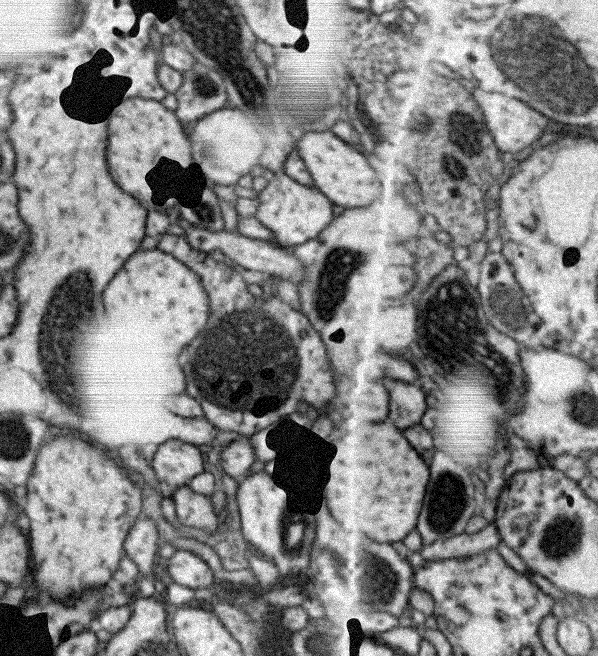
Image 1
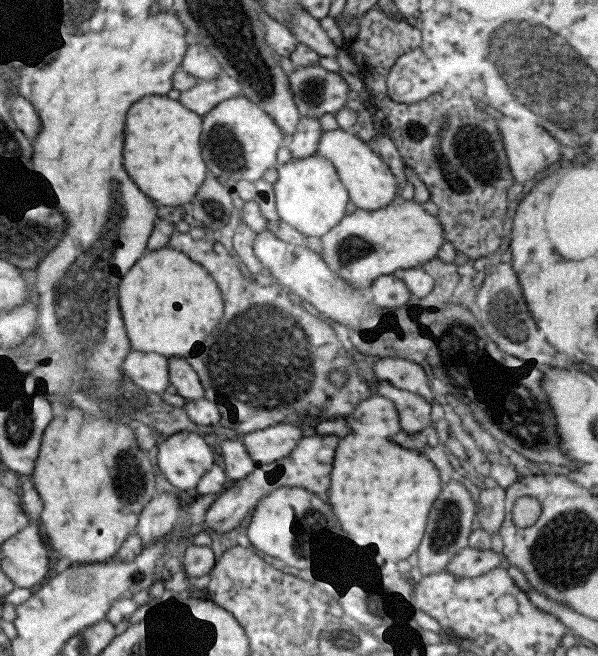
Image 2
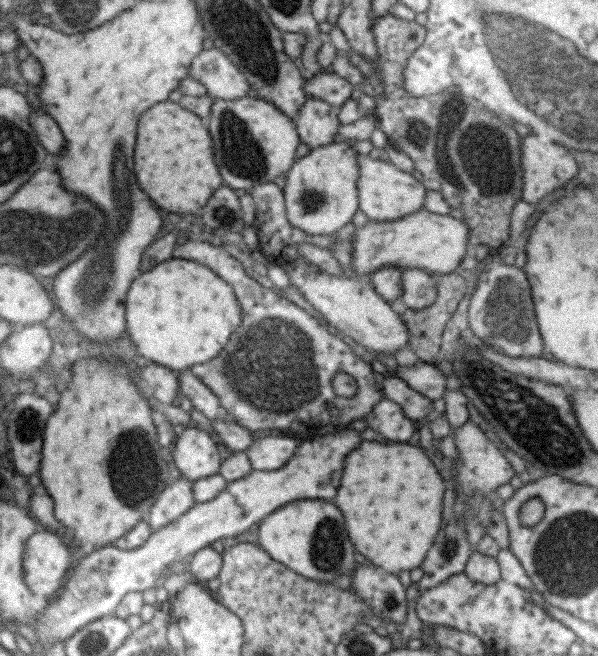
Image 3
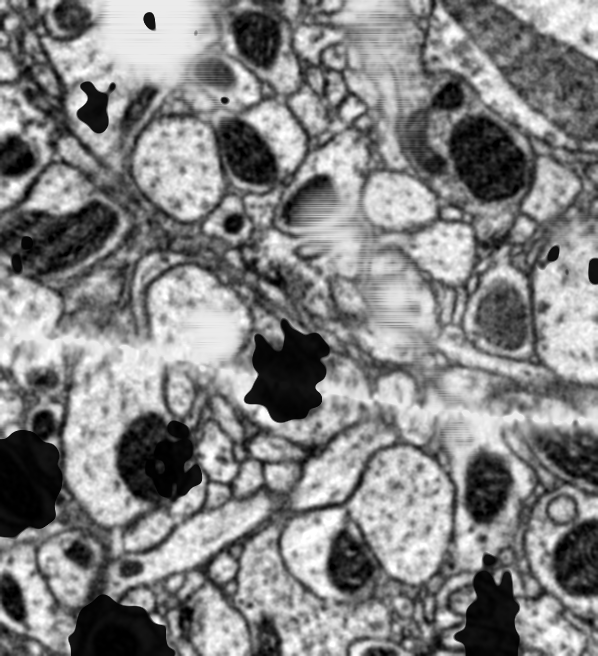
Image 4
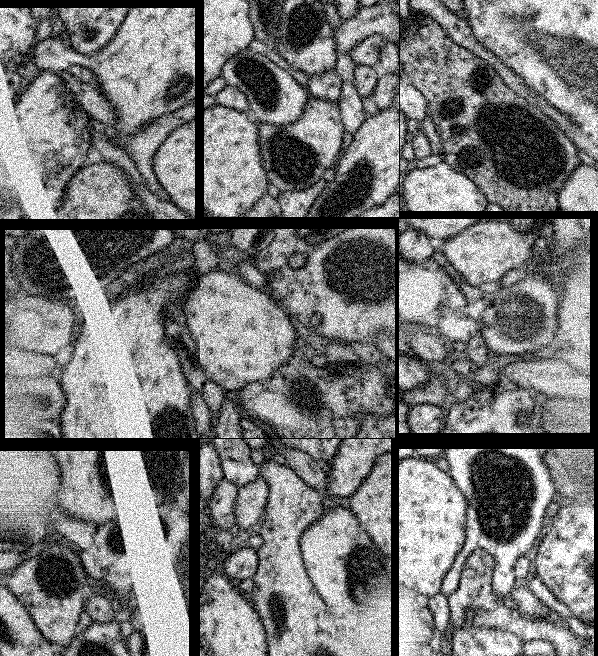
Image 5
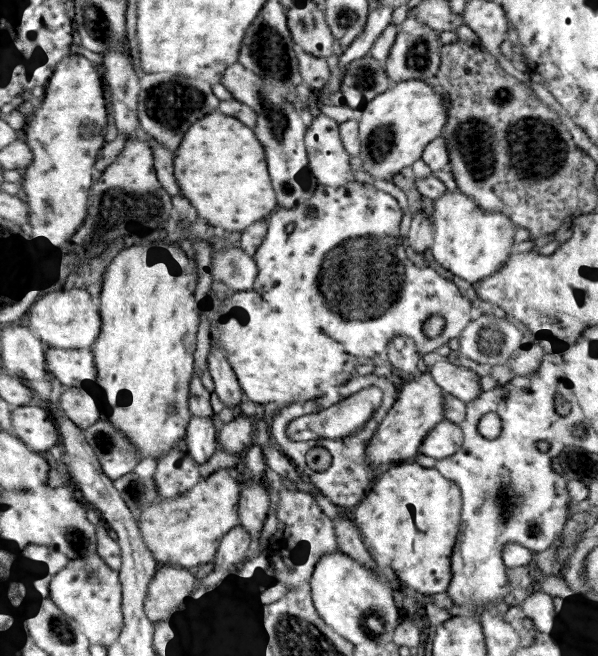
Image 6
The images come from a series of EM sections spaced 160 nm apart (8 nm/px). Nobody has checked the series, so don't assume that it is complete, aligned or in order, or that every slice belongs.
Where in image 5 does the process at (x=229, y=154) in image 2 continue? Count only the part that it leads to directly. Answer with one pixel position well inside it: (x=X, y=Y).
(x=293, y=156)

